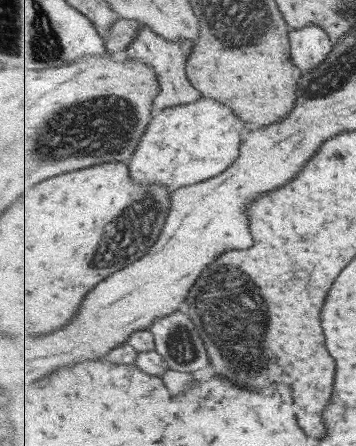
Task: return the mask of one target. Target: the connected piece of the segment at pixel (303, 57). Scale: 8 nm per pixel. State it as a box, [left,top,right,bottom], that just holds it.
[290,25,334,74]

